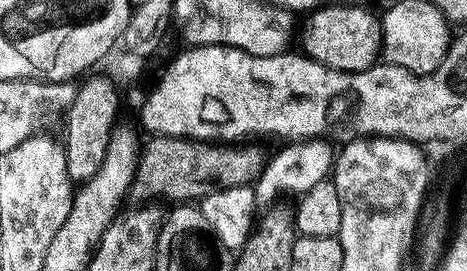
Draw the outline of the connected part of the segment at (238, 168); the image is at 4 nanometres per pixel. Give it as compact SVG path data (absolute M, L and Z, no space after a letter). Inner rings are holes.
M160 137L150 138L151 142L142 146L139 154L139 166L135 172L135 185L143 189L159 189L165 197L172 197L172 202L187 203L192 199L202 199L208 193L216 189L228 189L229 187L241 187L242 185L254 186L263 174L265 153L255 145L243 146L243 143L215 143L207 139L192 139L190 137Z

